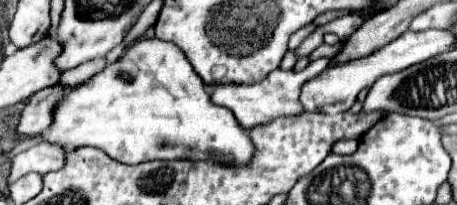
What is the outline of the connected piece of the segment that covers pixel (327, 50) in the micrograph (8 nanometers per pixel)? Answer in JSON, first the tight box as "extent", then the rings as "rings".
{"extent":[310,41,344,61],"rings":[[[340,41],[340,43],[336,43],[336,45],[320,45],[318,49],[314,49],[312,53],[310,53],[310,59],[314,61],[314,59],[320,59],[320,57],[336,57],[338,55],[338,51],[342,49],[342,45],[344,45],[344,41]]]}

